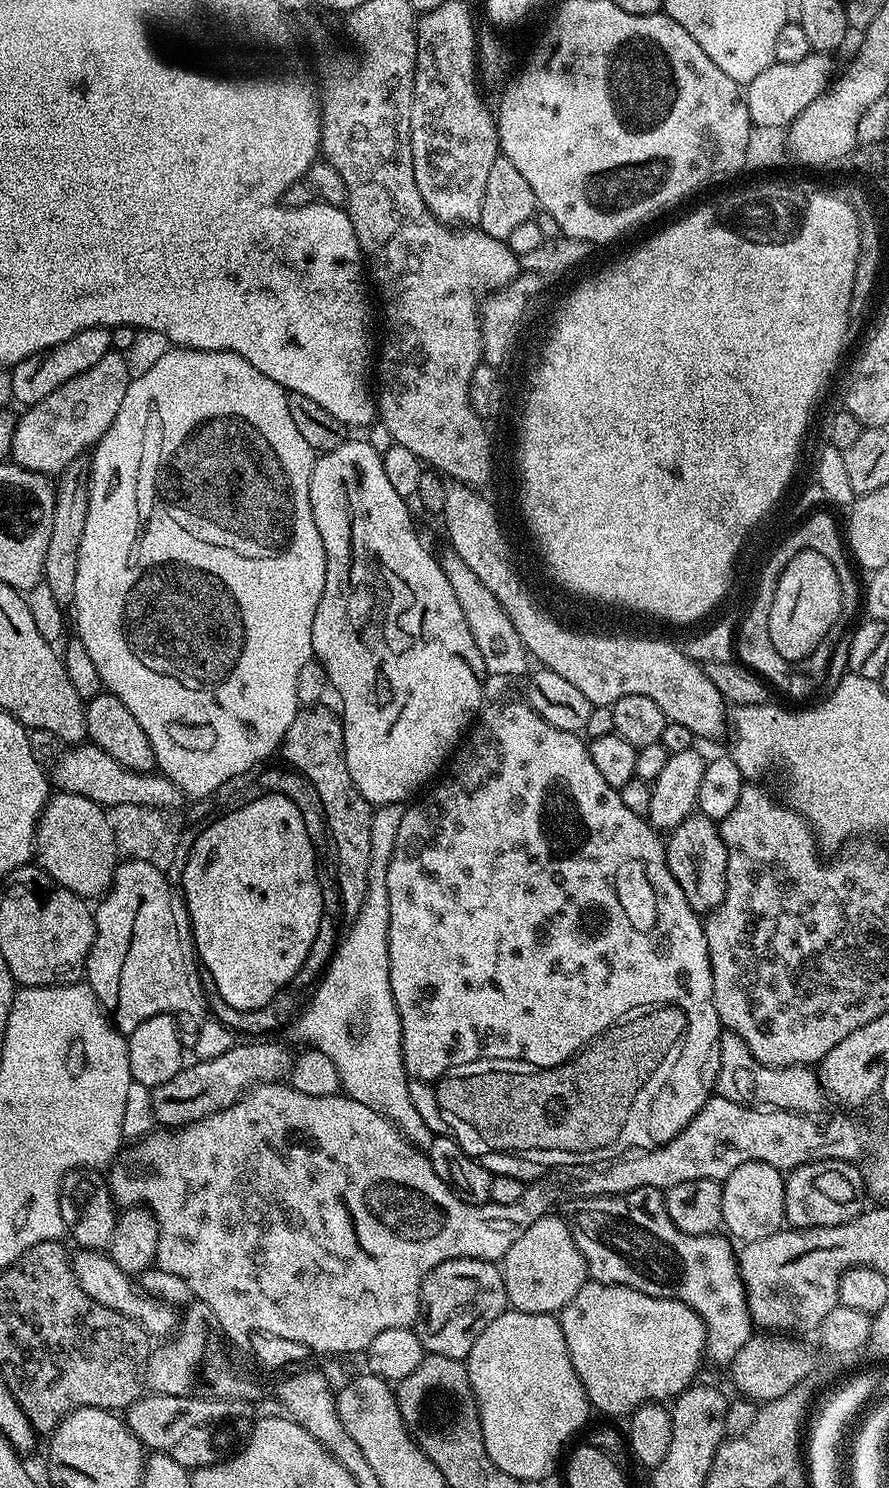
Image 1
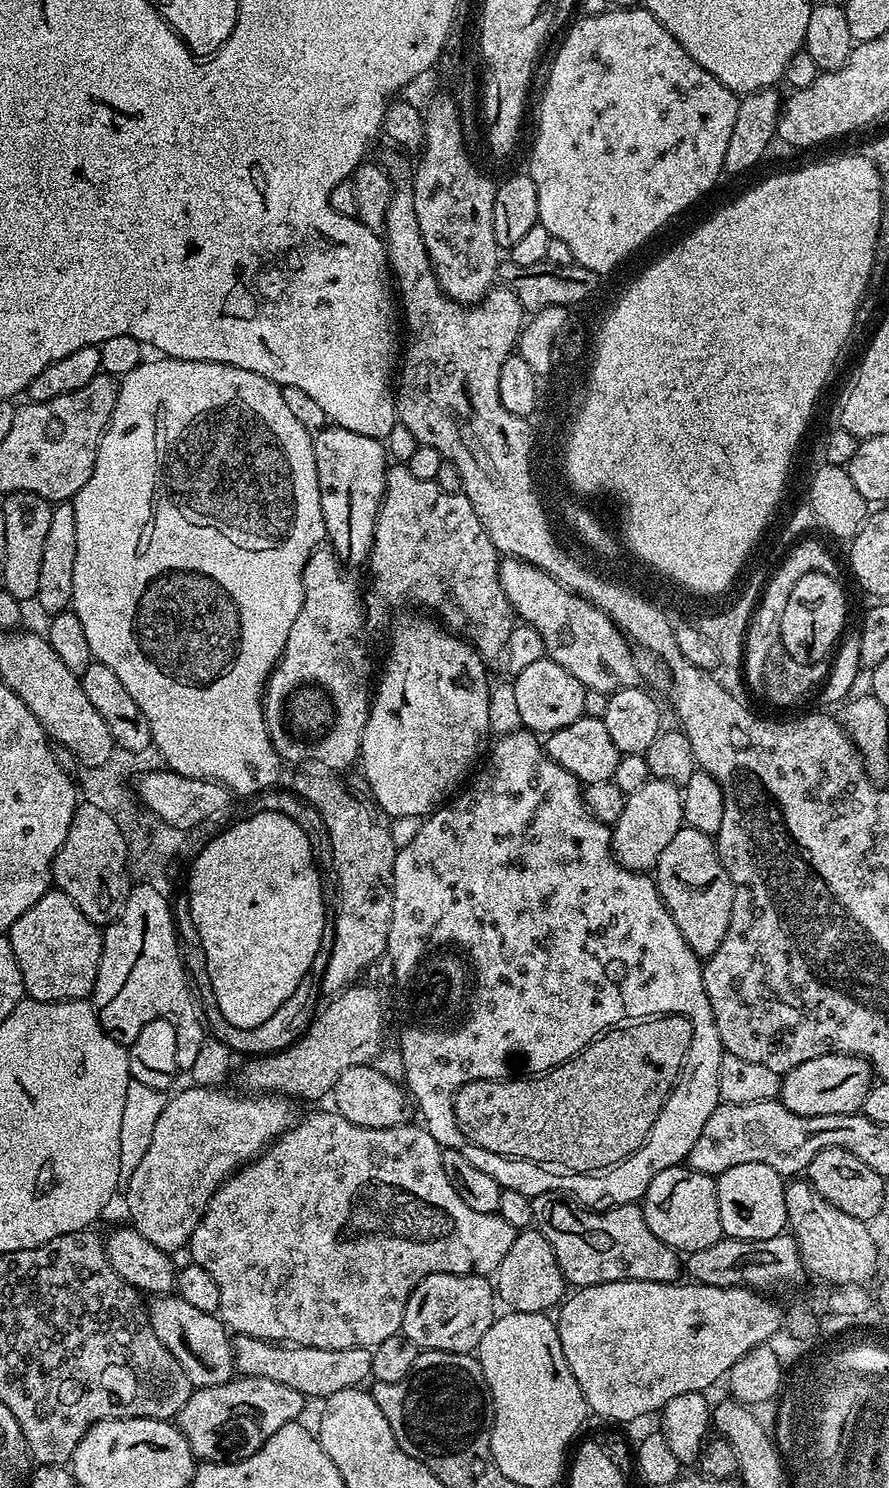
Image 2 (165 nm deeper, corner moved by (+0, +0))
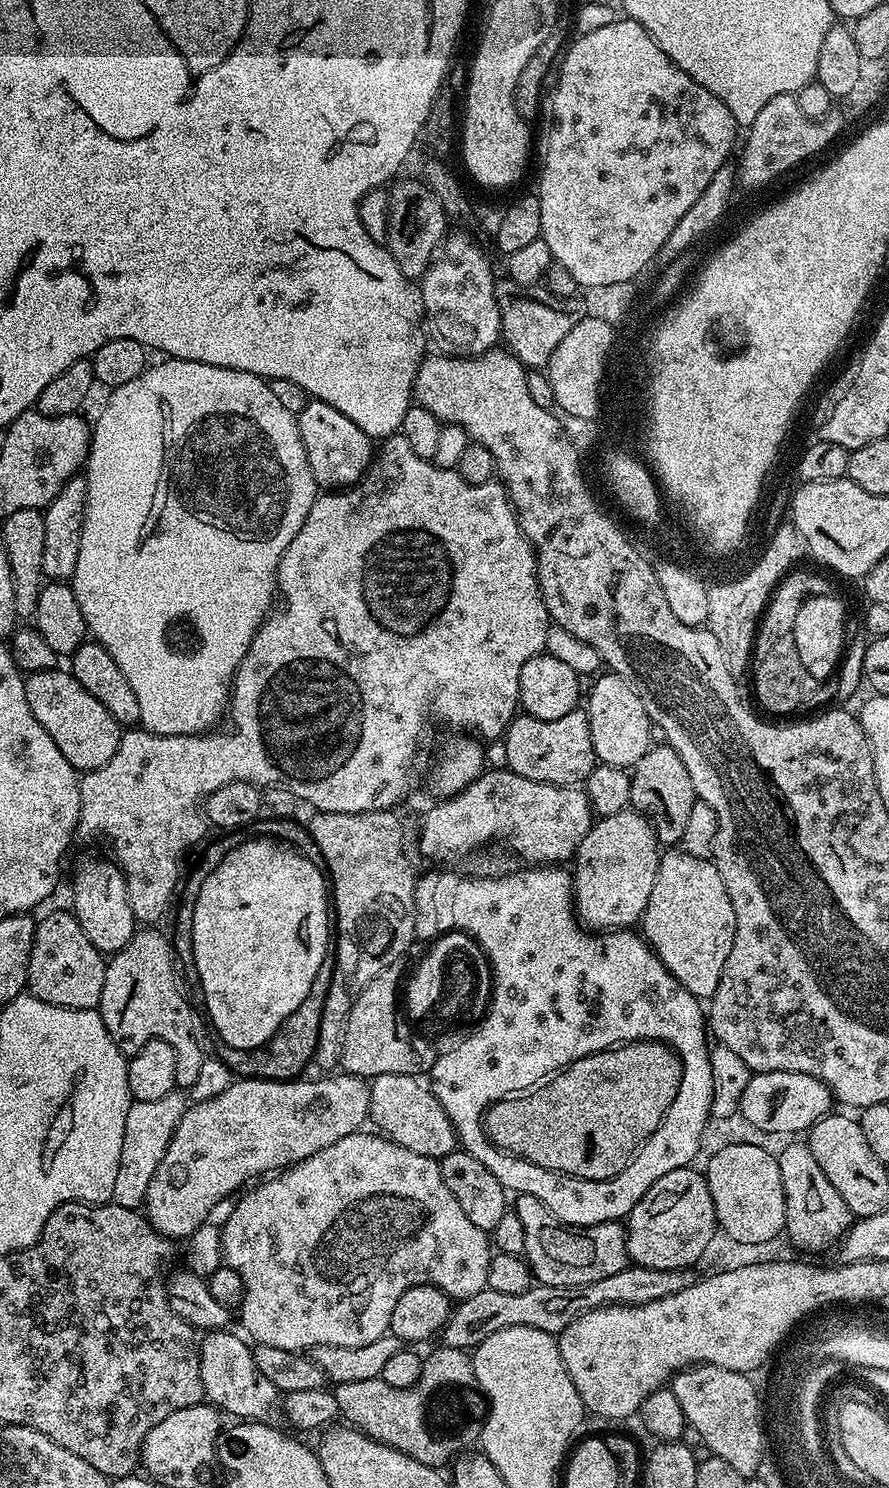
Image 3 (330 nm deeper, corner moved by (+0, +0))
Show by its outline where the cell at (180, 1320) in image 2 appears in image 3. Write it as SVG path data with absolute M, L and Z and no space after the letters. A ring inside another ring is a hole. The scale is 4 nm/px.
M221 1330L207 1333L199 1341L200 1373L207 1403L221 1413L236 1416L232 1418L240 1422L275 1425L279 1421L276 1419L282 1416L282 1394L274 1382L256 1368L253 1349L248 1348L249 1341L240 1336L235 1336L232 1330Z

